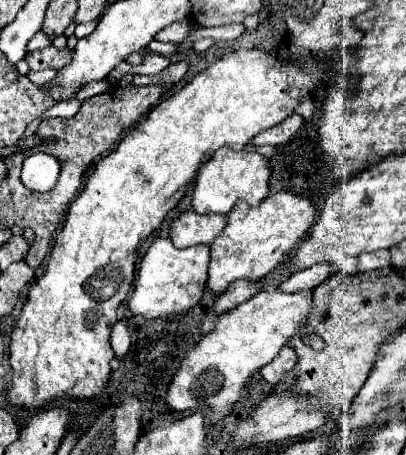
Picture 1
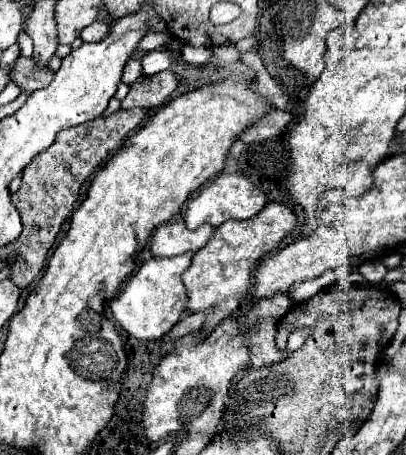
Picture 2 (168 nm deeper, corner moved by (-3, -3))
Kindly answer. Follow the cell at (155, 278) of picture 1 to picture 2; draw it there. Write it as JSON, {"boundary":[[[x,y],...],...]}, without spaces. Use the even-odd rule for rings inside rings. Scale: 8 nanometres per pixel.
{"boundary":[[[184,253],[172,259],[148,259],[136,275],[132,275],[124,289],[108,303],[112,317],[120,323],[120,327],[136,339],[142,341],[156,341],[162,335],[166,335],[182,317],[184,313],[184,283],[182,273],[190,267],[192,253]]]}

